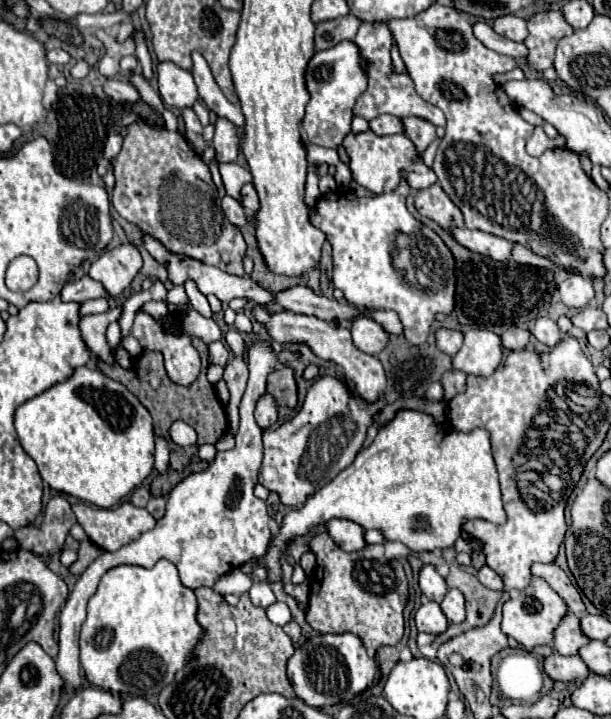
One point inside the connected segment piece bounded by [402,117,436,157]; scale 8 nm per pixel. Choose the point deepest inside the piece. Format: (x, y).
(421, 133)

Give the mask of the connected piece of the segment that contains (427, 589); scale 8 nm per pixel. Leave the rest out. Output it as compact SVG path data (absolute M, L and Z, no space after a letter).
M424 565L420 569L418 585L420 585L422 595L426 595L430 601L436 601L436 603L440 603L444 599L446 591L448 591L444 577L438 575L438 571L434 569L434 565Z

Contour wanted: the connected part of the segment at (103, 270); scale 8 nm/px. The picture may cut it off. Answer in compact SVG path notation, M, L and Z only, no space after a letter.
M120 245L112 251L104 251L90 267L90 279L102 283L108 297L120 295L128 289L130 281L142 267L142 257L134 245Z

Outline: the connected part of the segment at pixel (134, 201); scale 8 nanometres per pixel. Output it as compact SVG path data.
M142 119L132 123L128 127L120 153L114 157L114 175L116 175L116 187L112 191L112 205L120 213L120 217L132 223L140 233L148 233L156 237L172 253L192 257L196 261L214 265L238 277L244 275L244 267L242 267L242 257L246 255L244 237L238 231L238 227L234 227L226 219L208 165L202 161L200 155L196 155L188 147L186 139L178 131L152 127Z

